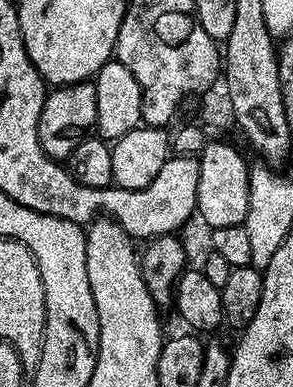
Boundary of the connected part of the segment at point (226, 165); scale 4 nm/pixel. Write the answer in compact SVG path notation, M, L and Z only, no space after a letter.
M209 140L198 154L199 180L197 181L197 209L199 220L202 219L210 228L227 228L230 225L244 225L248 213L250 191L250 168L243 155L230 143Z

